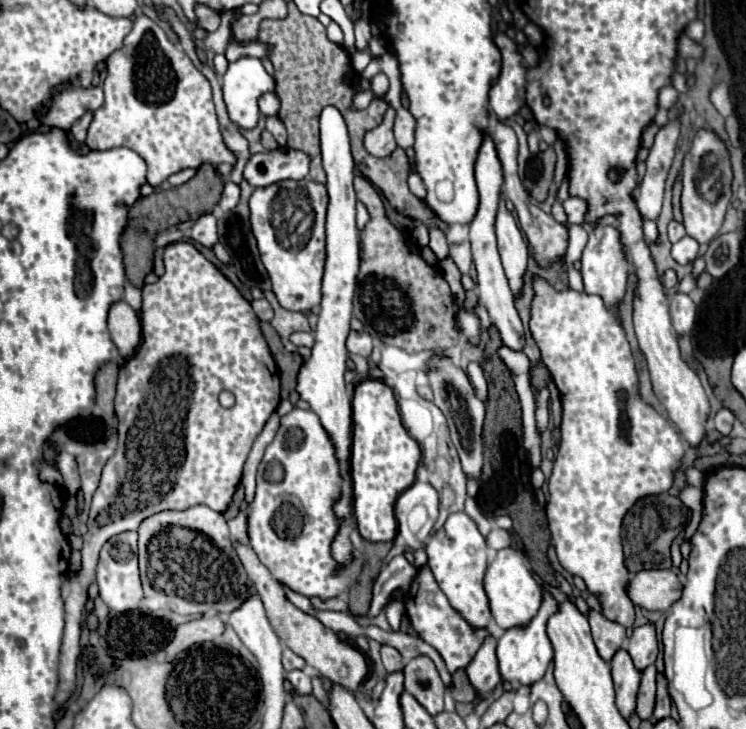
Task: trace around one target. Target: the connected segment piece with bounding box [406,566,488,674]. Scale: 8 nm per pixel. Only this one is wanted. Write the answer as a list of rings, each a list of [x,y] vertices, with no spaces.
[[[428,566],[418,570],[418,576],[412,582],[410,592],[406,594],[406,610],[408,610],[414,630],[420,634],[422,640],[426,640],[430,646],[434,646],[442,654],[450,674],[454,674],[458,668],[464,668],[470,664],[476,650],[480,648],[480,642],[484,642],[484,638],[488,634],[488,630],[472,630],[468,626],[468,622],[464,622],[464,618],[460,618],[460,614],[456,614],[456,610],[452,610],[446,594],[438,588],[434,574],[430,572]]]

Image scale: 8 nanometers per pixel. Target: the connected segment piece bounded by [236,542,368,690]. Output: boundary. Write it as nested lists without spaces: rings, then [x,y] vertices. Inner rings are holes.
[[[236,542],[236,552],[238,552],[240,560],[242,560],[242,566],[248,570],[248,576],[250,578],[260,578],[260,596],[266,602],[268,620],[270,620],[272,628],[276,630],[276,634],[282,638],[282,642],[292,652],[302,656],[306,660],[306,664],[314,666],[324,678],[328,678],[328,680],[332,680],[336,684],[342,684],[348,690],[356,690],[362,684],[362,680],[368,676],[366,656],[358,648],[354,648],[352,644],[348,644],[342,638],[338,638],[338,634],[334,634],[330,628],[326,628],[320,620],[308,616],[306,612],[298,610],[292,602],[288,602],[280,582],[276,582],[272,578],[270,570],[258,560],[256,552],[250,546]]]

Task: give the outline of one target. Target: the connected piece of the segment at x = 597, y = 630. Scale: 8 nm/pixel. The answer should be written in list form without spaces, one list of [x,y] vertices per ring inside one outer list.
[[[588,610],[588,622],[592,628],[592,638],[594,644],[600,652],[600,656],[604,660],[612,660],[614,652],[618,648],[622,648],[624,638],[626,638],[626,630],[622,624],[608,620],[602,612],[598,610]]]

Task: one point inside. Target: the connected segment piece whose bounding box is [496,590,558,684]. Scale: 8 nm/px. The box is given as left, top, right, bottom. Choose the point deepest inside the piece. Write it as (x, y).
(524, 652)

